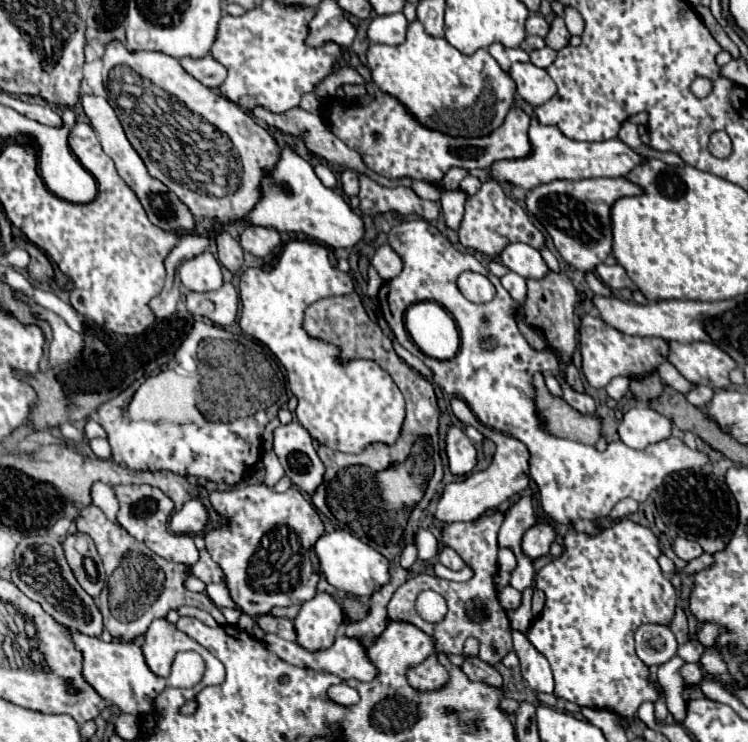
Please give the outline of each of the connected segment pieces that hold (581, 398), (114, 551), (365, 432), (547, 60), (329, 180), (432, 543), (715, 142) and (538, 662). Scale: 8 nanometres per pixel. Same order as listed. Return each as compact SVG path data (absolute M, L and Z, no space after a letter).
M558 377L560 385L562 385L562 399L566 399L576 411L584 413L584 415L592 415L594 413L594 399L588 393L578 393L574 391L564 377Z
M88 505L86 509L82 509L80 517L76 519L76 531L94 539L98 555L104 563L108 579L106 579L106 587L96 599L96 605L104 617L104 629L108 629L114 639L134 641L136 637L146 633L148 625L154 619L166 617L170 609L180 609L182 605L208 611L218 621L218 625L226 623L222 611L212 601L208 605L206 593L192 593L184 587L184 581L190 577L188 565L162 559L146 545L130 537L122 527L112 523L98 507Z
M290 241L278 263L270 269L246 269L240 279L240 301L242 313L238 325L242 333L252 335L254 339L262 341L281 363L287 377L288 388L298 399L296 419L298 423L322 445L328 445L334 451L342 453L360 453L368 443L384 441L394 443L400 435L400 429L405 419L405 399L400 389L394 385L392 377L380 369L374 361L350 361L346 365L336 361L336 349L330 343L318 343L314 337L302 329L302 313L308 305L318 299L332 297L354 291L354 283L348 273L332 267L328 249L324 245L316 245L310 241Z
M544 47L540 51L532 51L530 53L530 61L536 65L536 67L548 67L552 61L556 59L556 51L550 49L550 47Z
M318 163L316 167L314 167L314 171L316 171L316 175L320 177L320 181L326 185L326 187L330 187L330 189L334 189L336 187L336 177L334 177L334 173L326 167L326 165L322 165L322 163Z
M420 529L416 533L416 545L418 545L418 559L428 561L438 555L438 541L428 529Z
M714 131L710 135L708 148L714 157L720 157L720 159L728 157L730 155L730 149L732 149L730 139L728 139L728 133L726 131Z
M512 631L514 651L520 659L520 673L530 689L536 693L552 693L554 691L554 679L550 671L550 663L534 645L528 641L524 631Z

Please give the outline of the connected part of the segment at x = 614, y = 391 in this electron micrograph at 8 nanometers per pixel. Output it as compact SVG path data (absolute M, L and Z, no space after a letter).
M616 377L616 379L612 379L612 381L608 383L606 393L618 401L618 399L622 399L624 393L628 391L628 385L630 385L630 379L626 379L626 377Z

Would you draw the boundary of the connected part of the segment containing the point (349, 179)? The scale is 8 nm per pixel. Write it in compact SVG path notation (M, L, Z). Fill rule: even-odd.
M346 169L346 171L342 173L340 181L342 181L342 189L344 189L344 193L346 193L348 197L358 195L358 175L356 175L356 173L352 173L352 171Z

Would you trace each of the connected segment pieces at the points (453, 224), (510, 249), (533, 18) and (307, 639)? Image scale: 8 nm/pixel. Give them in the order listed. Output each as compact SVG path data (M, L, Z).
M460 189L442 191L440 203L442 203L442 215L444 215L444 221L446 221L446 227L458 231L462 217L464 217L464 203L466 203L464 191L460 191Z
M512 243L512 245L508 245L502 251L500 261L510 271L518 273L524 279L542 279L550 271L548 265L544 263L540 251L530 247L530 245L526 245L526 243Z
M532 13L526 19L526 33L528 35L538 35L538 37L546 37L546 33L550 31L550 25L546 23L546 19L540 13Z
M316 593L310 601L302 603L294 627L298 643L308 651L328 649L344 621L344 611L340 603L328 593Z

